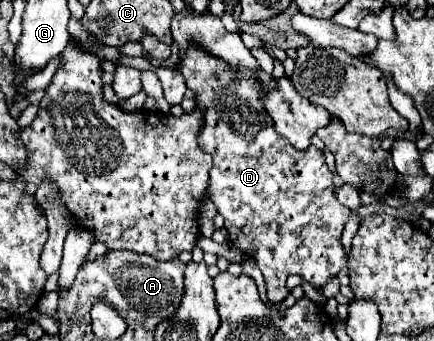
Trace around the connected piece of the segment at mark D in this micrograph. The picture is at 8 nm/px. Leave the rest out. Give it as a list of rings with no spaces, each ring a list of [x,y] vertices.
[[[188,48],[184,60],[180,60],[180,72],[186,78],[188,88],[194,90],[198,106],[204,108],[204,128],[198,144],[214,158],[214,166],[210,170],[210,200],[214,202],[218,214],[224,216],[230,244],[242,250],[248,258],[256,260],[264,274],[270,302],[282,302],[286,298],[290,292],[286,288],[286,278],[290,274],[302,276],[302,280],[316,288],[324,286],[326,280],[336,276],[346,264],[340,236],[346,220],[350,218],[350,210],[334,196],[332,172],[326,166],[324,152],[316,146],[296,150],[288,144],[288,140],[276,134],[272,118],[264,112],[264,104],[260,104],[256,78],[232,82],[234,74],[228,72],[228,66],[220,64],[220,60],[212,60],[212,56],[204,56],[198,48]]]

